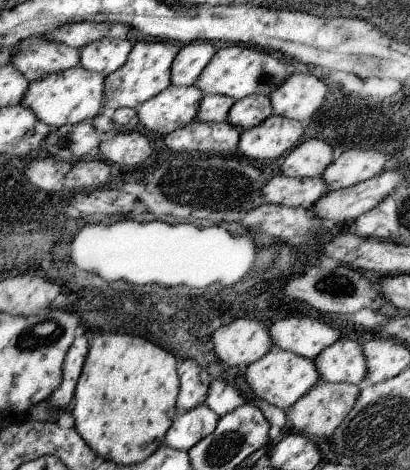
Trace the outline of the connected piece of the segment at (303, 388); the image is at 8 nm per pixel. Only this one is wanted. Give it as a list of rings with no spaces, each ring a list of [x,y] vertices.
[[[271,347],[265,357],[257,359],[251,365],[247,365],[243,377],[245,377],[247,385],[251,387],[251,391],[253,391],[253,395],[257,399],[263,399],[263,401],[279,407],[283,413],[287,409],[291,409],[293,403],[297,399],[301,399],[319,381],[319,373],[315,369],[315,361],[299,357],[299,355],[291,353],[291,351],[275,349],[275,347]]]

